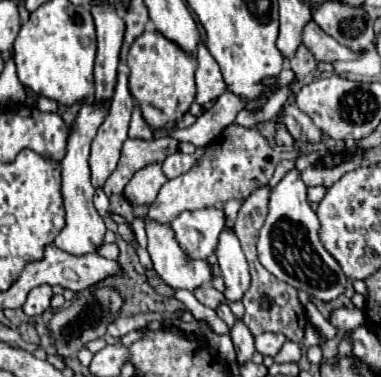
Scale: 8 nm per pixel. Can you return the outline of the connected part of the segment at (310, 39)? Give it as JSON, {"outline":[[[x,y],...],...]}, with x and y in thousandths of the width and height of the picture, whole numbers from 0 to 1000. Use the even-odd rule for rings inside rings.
{"outline":[[[811,56],[801,66],[795,114],[822,135],[832,162],[858,162],[858,167],[932,162],[932,156],[948,156],[958,146],[958,135],[927,135],[927,130],[885,114],[874,98],[853,93],[843,82],[843,72],[832,72],[832,61],[822,61],[822,56]]]}

